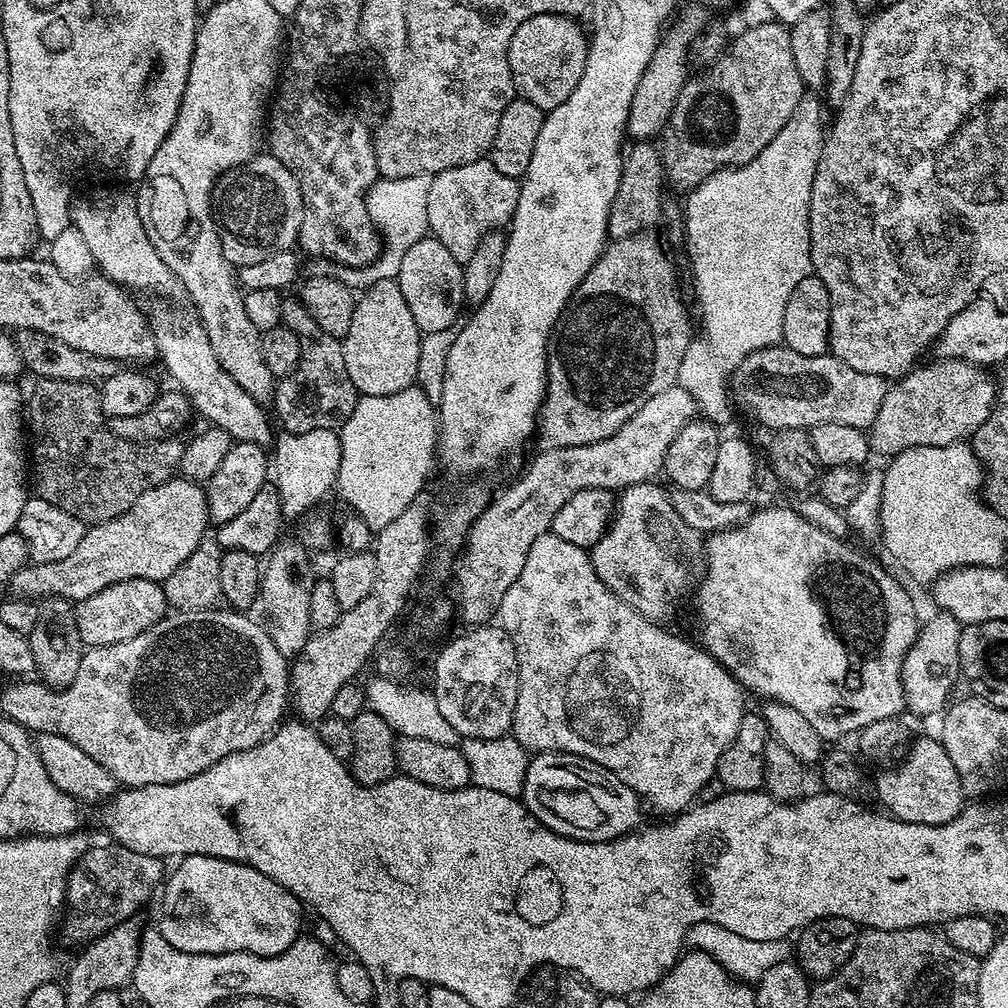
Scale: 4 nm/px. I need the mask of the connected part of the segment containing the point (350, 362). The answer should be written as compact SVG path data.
M378 280L369 285L364 292L364 296L361 295L357 299L354 315L350 320L350 329L342 338L343 358L346 361L346 372L359 395L384 397L386 394L394 394L411 387L417 381L422 333L414 321L406 298L402 295L399 281Z

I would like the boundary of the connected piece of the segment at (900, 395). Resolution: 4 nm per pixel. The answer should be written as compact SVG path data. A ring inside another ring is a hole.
M933 359L933 364L921 363L919 366L899 377L882 398L882 410L874 418L870 429L870 448L883 458L891 458L918 446L950 446L967 441L986 418L990 418L992 408L998 399L998 384L987 376L985 369L978 364L968 364L965 360Z

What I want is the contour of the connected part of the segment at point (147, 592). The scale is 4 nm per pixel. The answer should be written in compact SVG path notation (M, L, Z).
M127 580L114 582L98 594L79 601L74 608L78 622L78 634L88 648L110 646L114 642L126 642L126 638L138 638L142 630L150 630L169 611L163 583L155 580Z

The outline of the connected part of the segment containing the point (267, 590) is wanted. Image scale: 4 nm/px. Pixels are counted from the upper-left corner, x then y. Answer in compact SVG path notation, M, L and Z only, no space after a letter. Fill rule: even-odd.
M284 538L277 543L263 565L260 582L260 600L268 615L266 627L274 646L278 646L285 658L299 656L313 631L310 594L318 579L318 573L312 569L312 560L308 557L309 549L299 539L296 540Z

